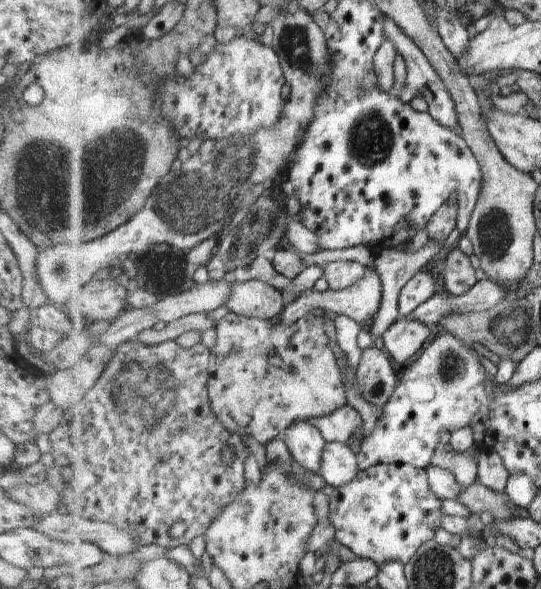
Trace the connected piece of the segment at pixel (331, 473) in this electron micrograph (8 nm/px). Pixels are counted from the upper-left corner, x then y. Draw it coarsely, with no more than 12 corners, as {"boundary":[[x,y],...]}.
{"boundary":[[328,442],[321,474],[335,488],[361,473],[358,448]]}

